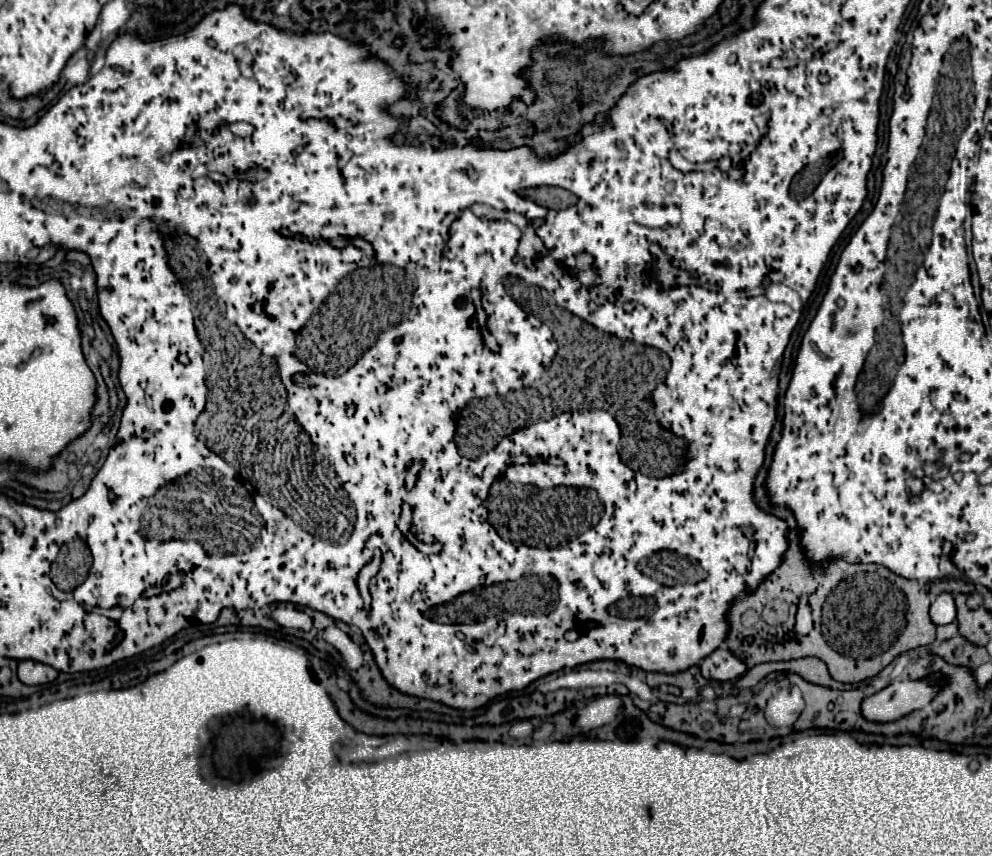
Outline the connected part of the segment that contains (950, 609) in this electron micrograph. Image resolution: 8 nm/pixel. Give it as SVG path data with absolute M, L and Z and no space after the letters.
M942 592L930 604L930 618L934 624L948 624L956 620L956 606L954 596L950 592Z

